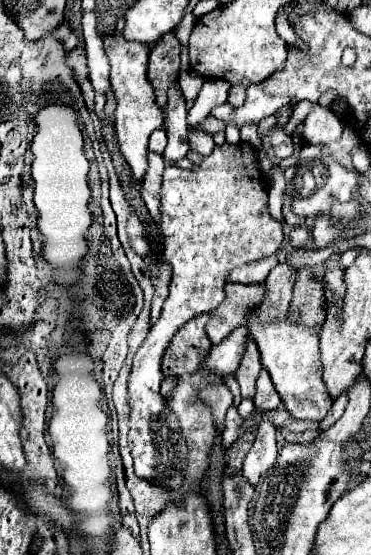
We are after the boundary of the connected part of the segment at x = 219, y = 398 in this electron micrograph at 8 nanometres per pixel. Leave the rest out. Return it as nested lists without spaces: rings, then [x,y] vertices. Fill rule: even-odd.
[[[217,383],[217,385],[207,385],[199,391],[199,397],[211,407],[213,411],[213,419],[215,419],[215,427],[217,429],[223,429],[223,421],[225,421],[225,413],[227,409],[233,405],[233,395],[231,391],[223,385],[223,383]]]

